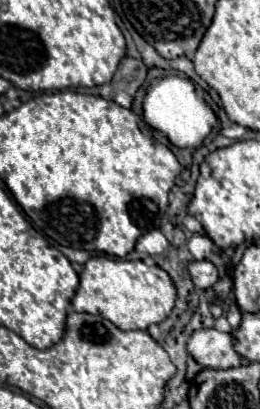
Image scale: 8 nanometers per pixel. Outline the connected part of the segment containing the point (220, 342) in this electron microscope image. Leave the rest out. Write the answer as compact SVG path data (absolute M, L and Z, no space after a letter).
M204 327L192 333L188 341L188 353L202 365L212 369L232 369L242 365L242 355L234 349L232 333Z

